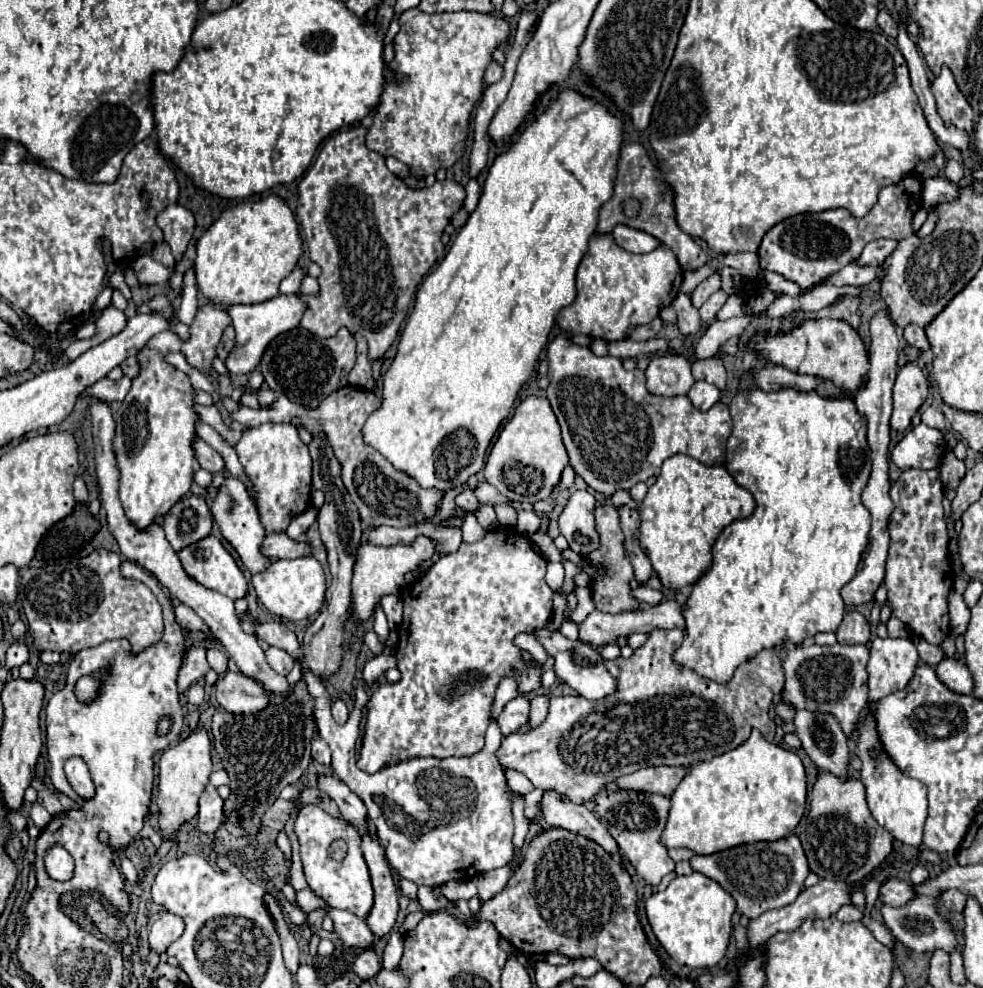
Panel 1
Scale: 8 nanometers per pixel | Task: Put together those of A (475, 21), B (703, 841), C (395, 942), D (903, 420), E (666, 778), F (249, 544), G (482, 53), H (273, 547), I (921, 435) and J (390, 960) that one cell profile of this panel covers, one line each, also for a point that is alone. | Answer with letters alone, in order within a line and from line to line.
A G
B
C J
D
E
F
H
I

